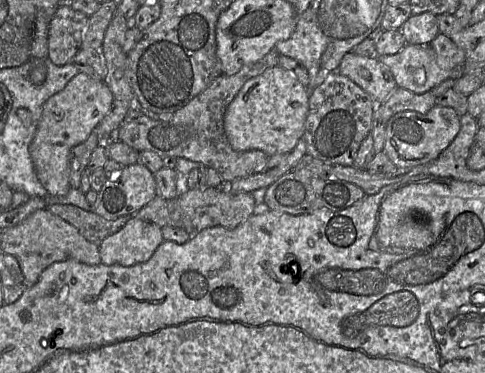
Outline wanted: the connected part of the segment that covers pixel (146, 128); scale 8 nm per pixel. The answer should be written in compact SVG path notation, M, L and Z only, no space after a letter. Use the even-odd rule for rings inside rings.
M274 48L261 60L243 66L237 73L218 76L189 103L175 111L170 121L153 120L143 115L133 120L125 120L116 131L117 140L125 142L139 152L153 151L160 157L182 157L212 167L221 175L224 184L261 170L269 156L261 150L234 150L225 133L224 116L228 105L244 83L278 66L279 56L279 52Z

